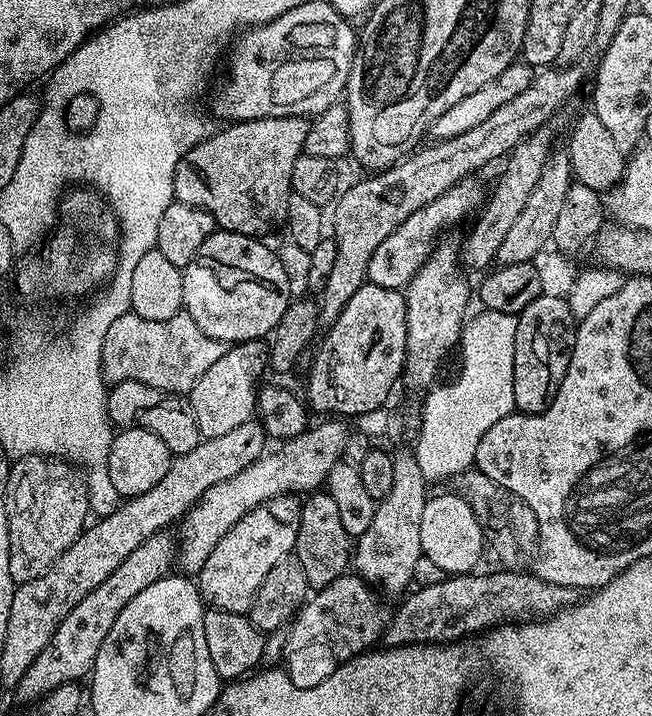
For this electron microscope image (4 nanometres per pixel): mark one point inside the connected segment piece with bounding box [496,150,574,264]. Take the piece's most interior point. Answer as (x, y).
(532, 231)

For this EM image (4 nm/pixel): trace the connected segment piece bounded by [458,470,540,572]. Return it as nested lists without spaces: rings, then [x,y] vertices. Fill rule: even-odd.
[[[475,470],[459,473],[459,480],[459,495],[474,510],[480,529],[484,531],[487,547],[496,551],[497,558],[504,563],[501,565],[507,571],[519,572],[527,569],[537,555],[540,542],[538,518],[534,518],[534,510],[530,510],[528,501],[506,490],[506,486],[498,486],[498,482]]]

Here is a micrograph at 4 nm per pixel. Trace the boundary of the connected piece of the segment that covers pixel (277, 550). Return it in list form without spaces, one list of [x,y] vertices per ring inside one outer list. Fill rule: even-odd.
[[[295,495],[270,498],[254,506],[210,550],[210,558],[198,574],[200,599],[208,608],[217,608],[227,612],[247,614],[252,609],[254,598],[266,582],[266,574],[282,562],[282,558],[293,555],[298,526],[300,525],[301,501]]]

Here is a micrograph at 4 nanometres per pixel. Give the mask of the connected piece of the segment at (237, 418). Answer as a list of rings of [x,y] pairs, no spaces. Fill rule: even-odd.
[[[244,340],[241,344],[225,347],[222,358],[218,358],[218,362],[214,362],[214,366],[210,366],[210,370],[206,370],[206,374],[202,374],[202,378],[198,378],[198,382],[192,387],[190,393],[194,419],[198,421],[198,430],[203,439],[209,440],[219,438],[222,434],[230,434],[230,430],[238,430],[238,426],[253,419],[256,412],[258,389],[262,384],[260,375],[263,374],[264,367],[267,369],[269,364],[270,348],[264,340]]]

